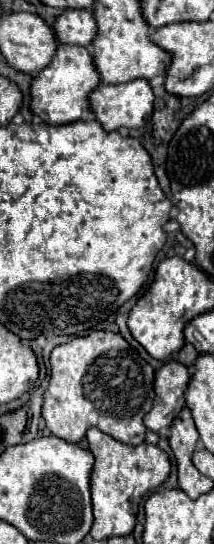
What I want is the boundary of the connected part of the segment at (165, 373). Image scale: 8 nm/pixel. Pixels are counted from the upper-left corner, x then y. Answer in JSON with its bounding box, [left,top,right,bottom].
[144,361,190,433]

